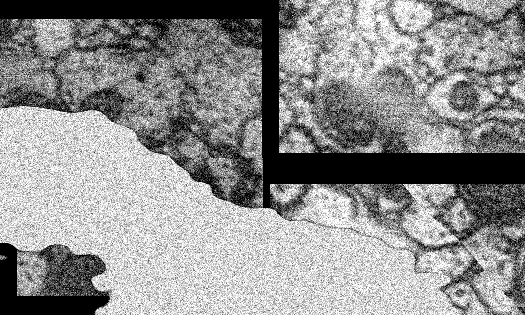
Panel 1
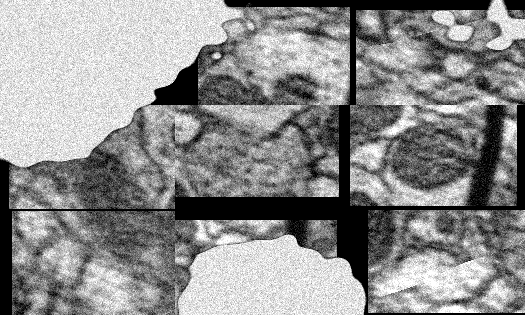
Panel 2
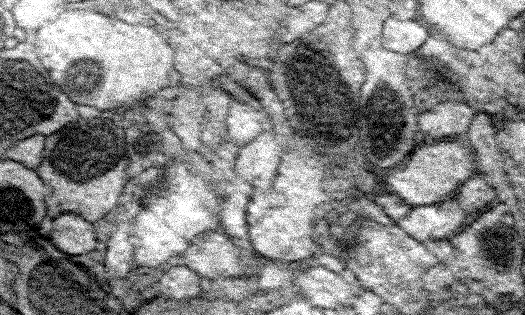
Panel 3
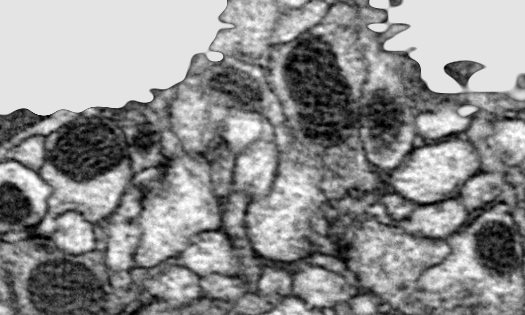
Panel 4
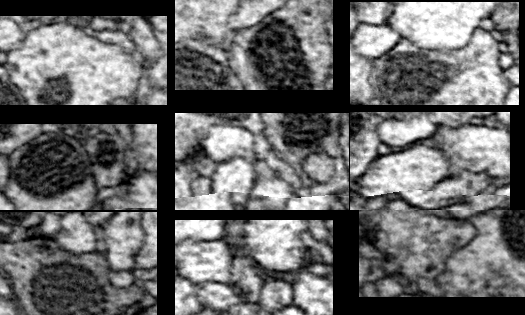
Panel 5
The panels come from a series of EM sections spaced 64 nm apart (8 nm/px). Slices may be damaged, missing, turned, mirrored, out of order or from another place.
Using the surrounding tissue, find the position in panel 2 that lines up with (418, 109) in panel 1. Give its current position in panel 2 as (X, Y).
(401, 233)

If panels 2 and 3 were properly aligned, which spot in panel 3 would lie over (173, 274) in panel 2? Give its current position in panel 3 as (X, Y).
(367, 165)

